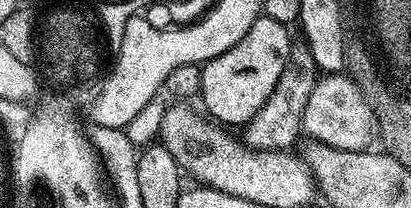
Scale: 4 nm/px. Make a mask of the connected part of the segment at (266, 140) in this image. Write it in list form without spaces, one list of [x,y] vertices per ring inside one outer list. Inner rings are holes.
[[[306,42],[291,43],[288,62],[284,66],[284,74],[280,74],[280,82],[276,82],[276,90],[270,95],[261,111],[252,117],[249,124],[245,125],[244,140],[246,144],[257,149],[293,149],[292,146],[297,142],[298,135],[303,135],[302,119],[305,107],[319,79],[320,69],[309,45]]]

